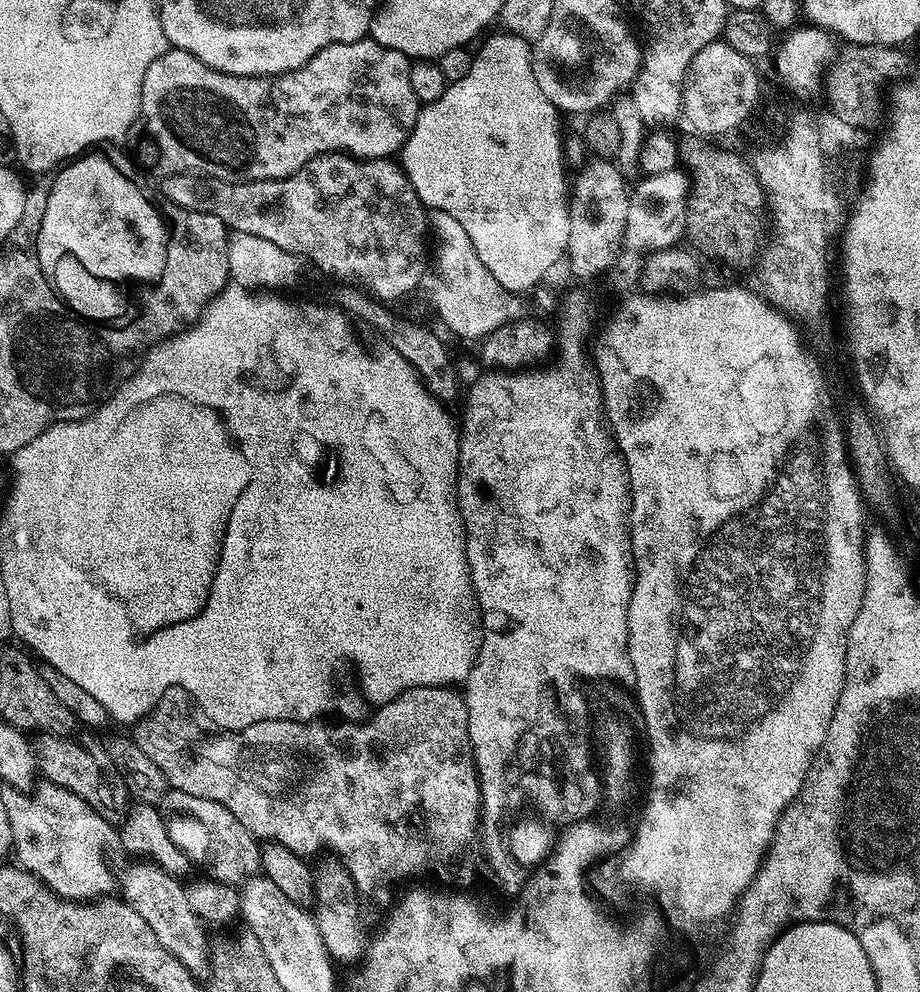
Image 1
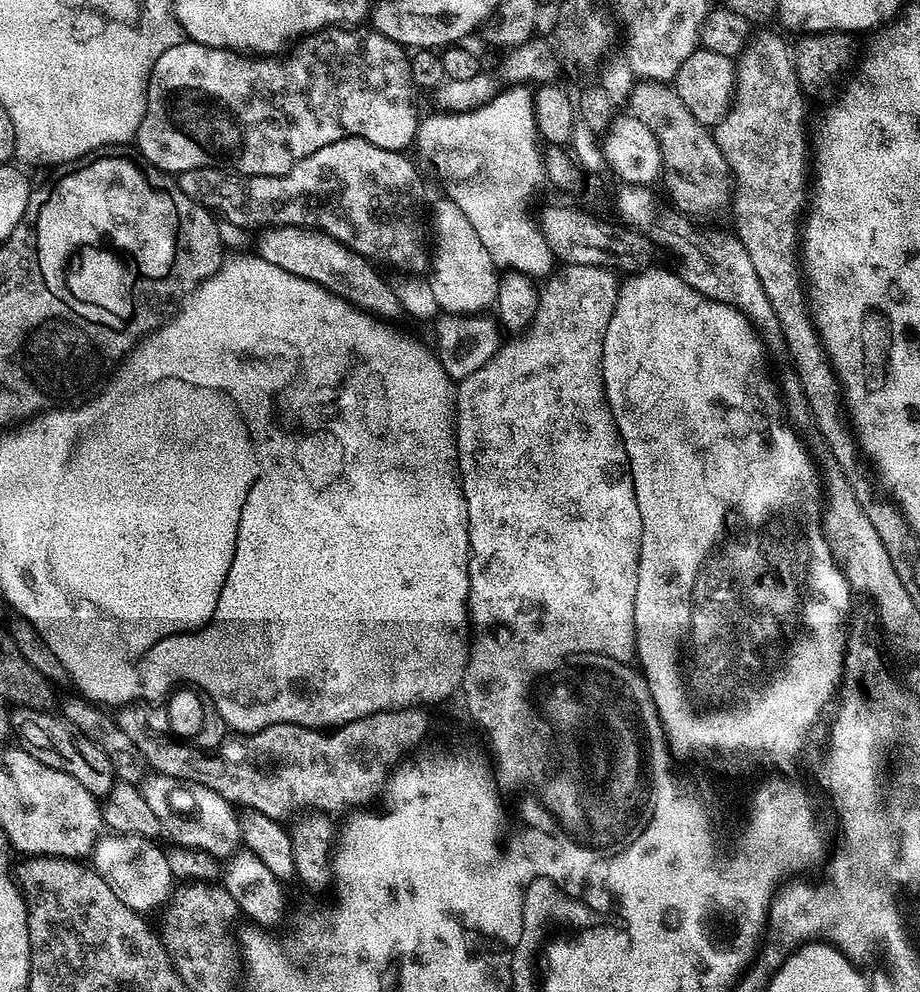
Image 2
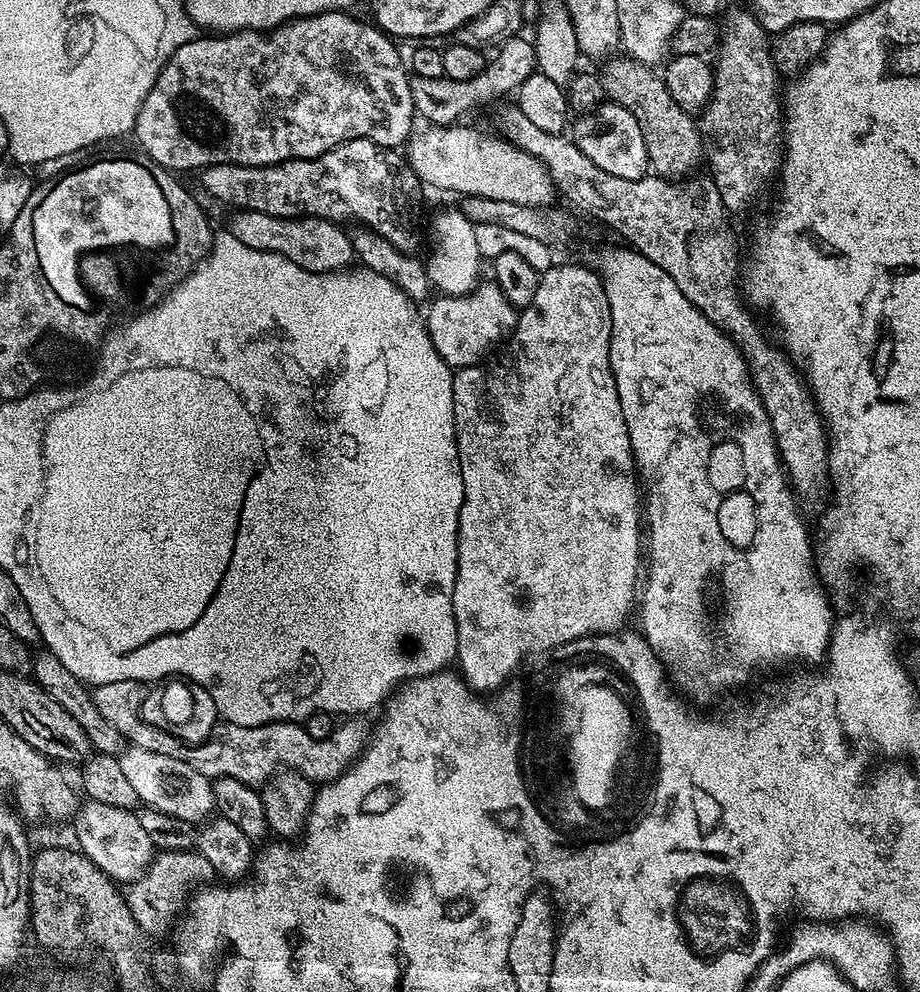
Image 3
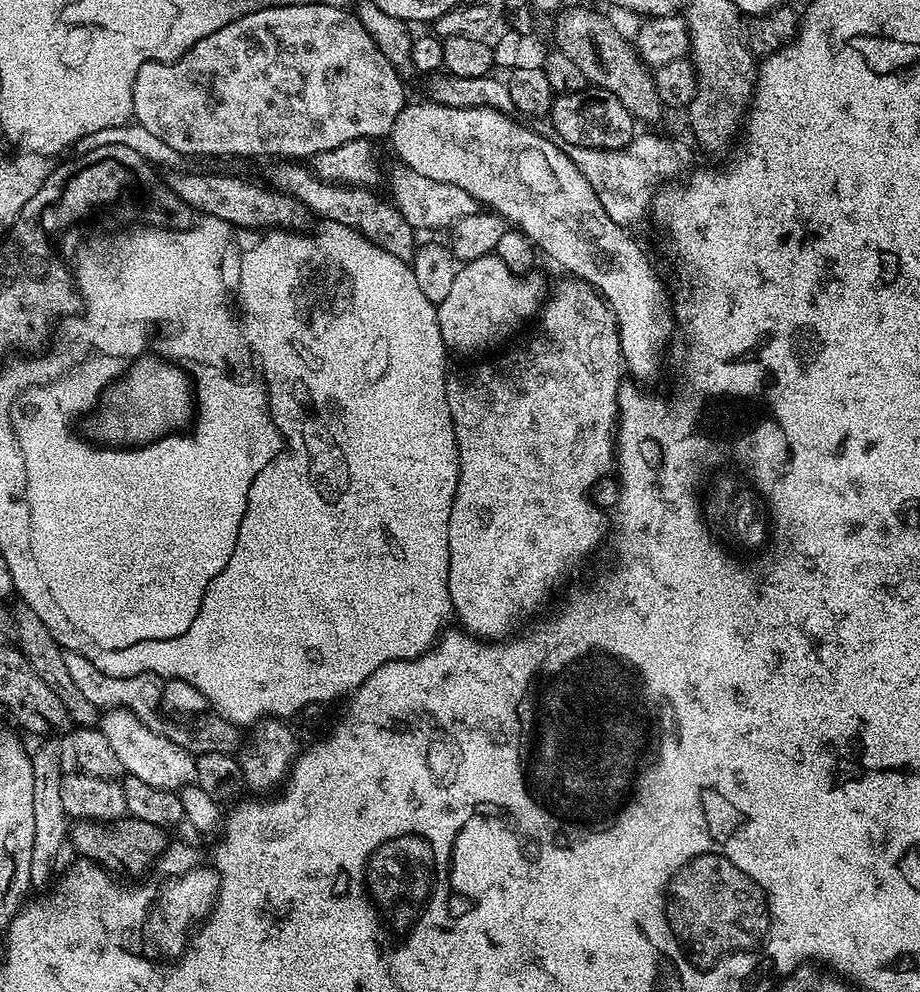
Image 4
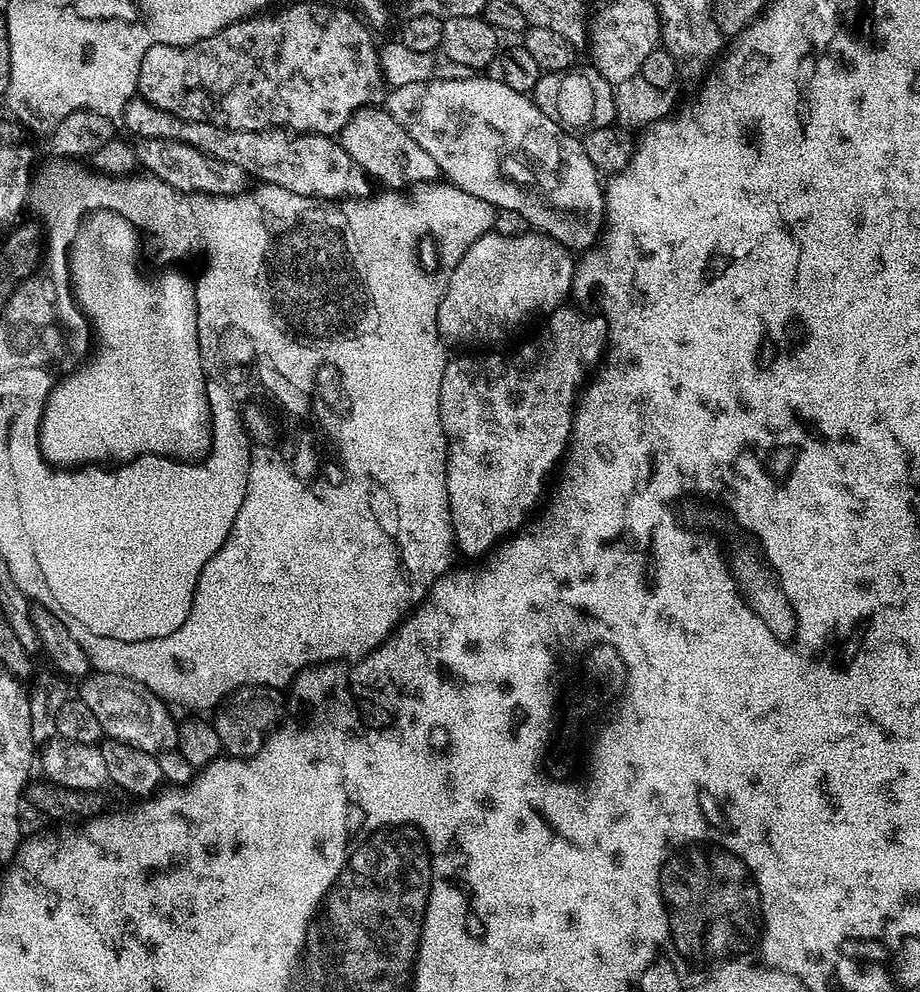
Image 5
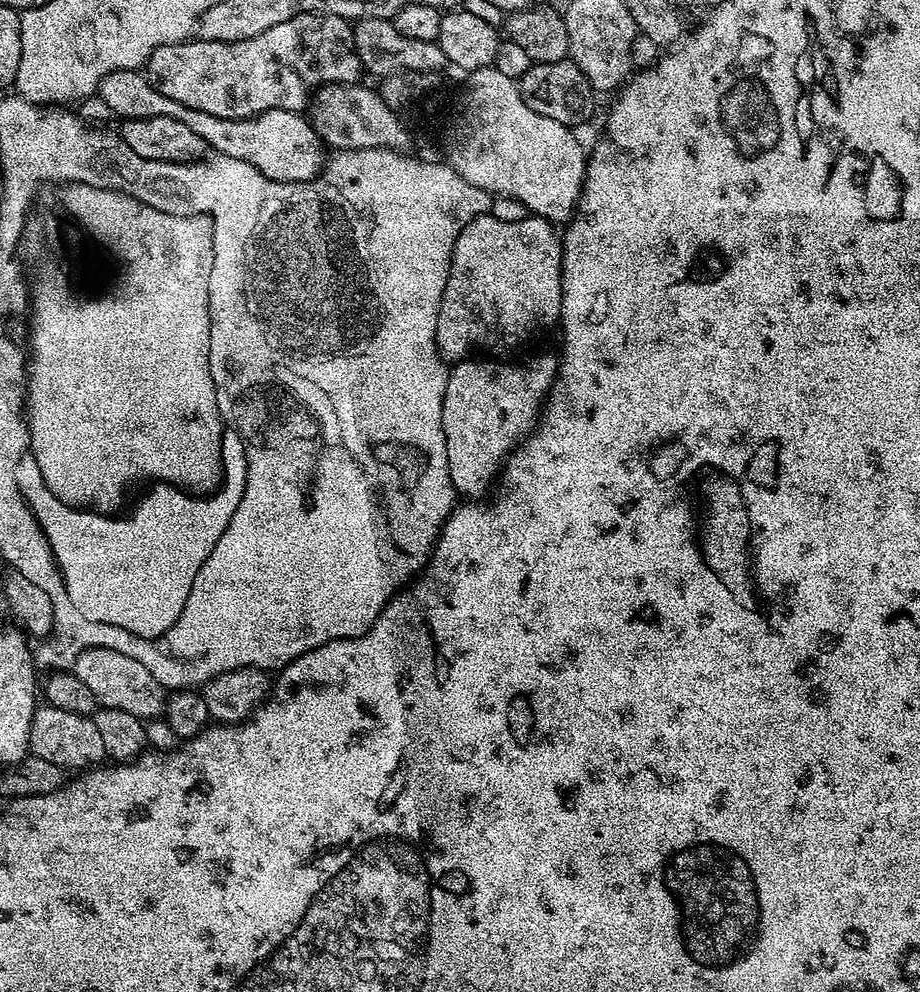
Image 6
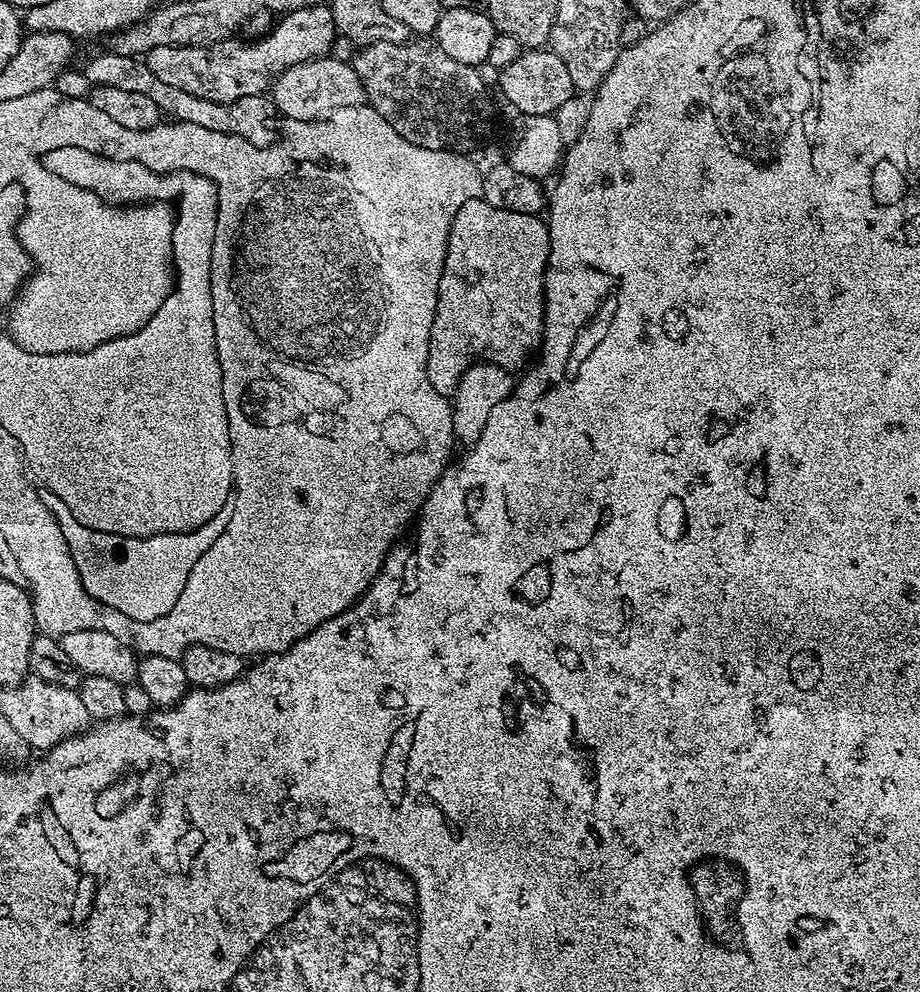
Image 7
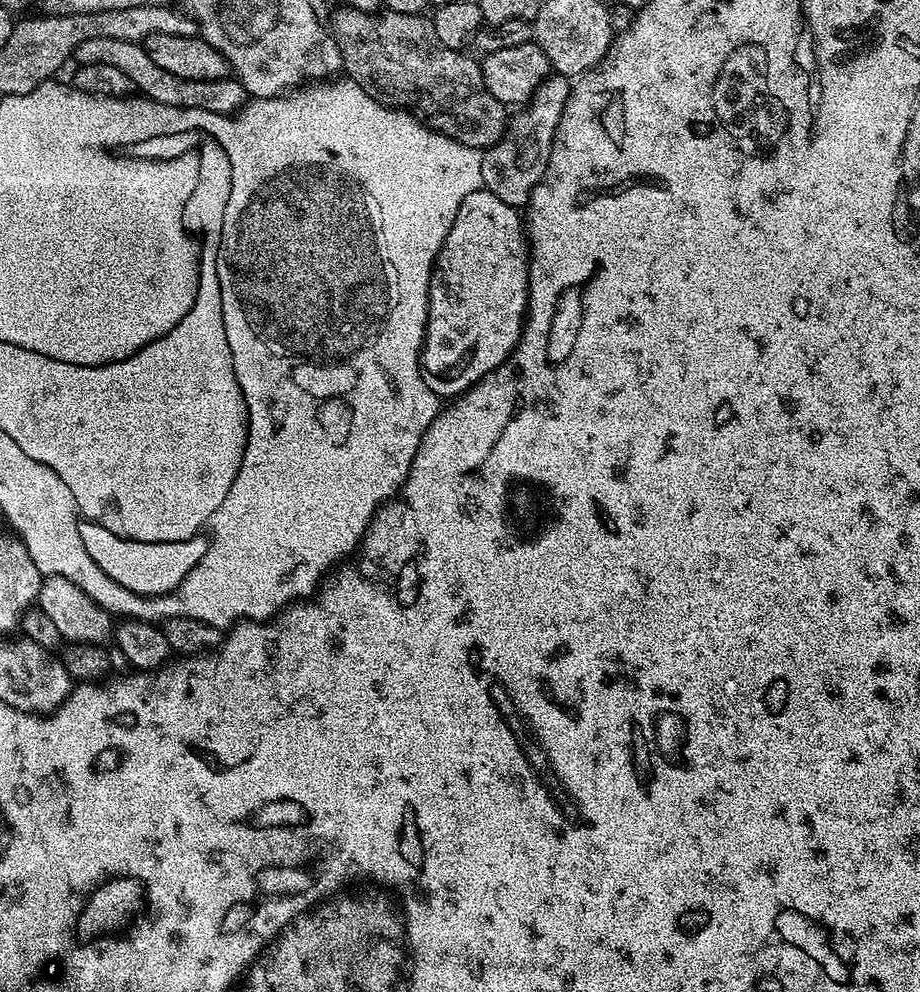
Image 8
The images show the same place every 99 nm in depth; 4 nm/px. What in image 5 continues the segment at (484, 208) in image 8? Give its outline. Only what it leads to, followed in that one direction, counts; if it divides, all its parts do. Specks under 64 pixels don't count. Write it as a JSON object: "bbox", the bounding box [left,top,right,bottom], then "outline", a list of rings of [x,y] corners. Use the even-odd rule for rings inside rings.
{"bbox":[438,230,576,350],"outline":[[[493,230],[487,232],[484,236],[479,236],[468,247],[466,254],[462,254],[462,258],[458,261],[455,268],[447,273],[448,280],[446,276],[446,283],[443,285],[440,305],[438,306],[438,330],[440,331],[441,340],[449,345],[461,344],[464,347],[461,349],[464,350],[496,350],[499,349],[496,348],[499,344],[506,343],[523,324],[530,323],[536,315],[544,316],[544,318],[551,317],[552,313],[567,301],[564,299],[569,299],[572,290],[572,275],[576,273],[573,253],[569,249],[562,247],[557,240],[551,240],[550,237],[535,230],[524,231],[528,232],[522,233],[521,236],[503,236],[500,230]]]}

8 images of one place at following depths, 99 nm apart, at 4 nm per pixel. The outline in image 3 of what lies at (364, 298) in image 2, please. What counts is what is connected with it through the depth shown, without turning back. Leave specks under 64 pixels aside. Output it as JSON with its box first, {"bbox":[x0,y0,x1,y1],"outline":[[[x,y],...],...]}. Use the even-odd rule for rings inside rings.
{"bbox":[227,210,354,272],"outline":[[[240,210],[235,213],[227,231],[238,242],[263,252],[278,252],[290,262],[302,266],[311,272],[338,272],[349,267],[354,260],[352,236],[344,233],[339,223],[324,220],[316,216],[275,217],[255,211]]]}

